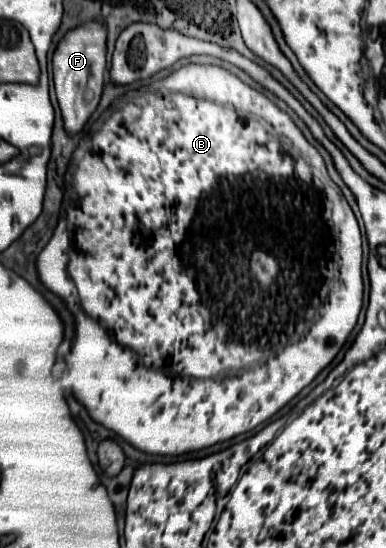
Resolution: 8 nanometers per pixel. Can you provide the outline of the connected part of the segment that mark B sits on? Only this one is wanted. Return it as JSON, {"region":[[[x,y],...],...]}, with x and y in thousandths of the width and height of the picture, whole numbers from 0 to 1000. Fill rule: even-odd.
{"region":[[[477,117],[477,120],[466,120],[461,128],[440,131],[430,142],[407,144],[407,148],[399,144],[381,157],[370,155],[363,157],[363,161],[358,159],[355,162],[337,164],[321,177],[324,181],[316,182],[316,188],[313,179],[303,182],[306,188],[295,192],[295,201],[290,197],[288,206],[275,212],[275,219],[259,226],[259,234],[254,234],[249,241],[233,237],[223,248],[207,252],[202,274],[192,277],[197,305],[184,303],[176,310],[179,316],[174,312],[166,321],[171,330],[171,343],[166,349],[166,356],[171,356],[171,378],[181,370],[181,376],[171,380],[171,405],[176,405],[179,416],[171,416],[166,405],[155,405],[155,409],[145,412],[135,434],[130,434],[124,445],[109,453],[109,460],[93,467],[93,496],[98,496],[104,515],[109,515],[135,536],[145,536],[145,540],[171,555],[171,562],[192,573],[192,580],[197,580],[197,602],[192,602],[192,624],[187,624],[187,631],[181,631],[181,650],[176,655],[166,653],[168,664],[161,664],[161,686],[171,684],[171,688],[181,686],[184,690],[187,706],[181,712],[187,712],[187,723],[223,745],[223,752],[233,755],[233,763],[238,763],[249,774],[259,774],[259,777],[280,781],[285,788],[295,788],[301,796],[321,799],[337,814],[347,814],[347,818],[358,818],[358,821],[368,821],[368,825],[378,825],[378,828],[404,828],[404,832],[472,832],[472,828],[492,828],[492,825],[508,825],[508,821],[528,821],[528,818],[539,818],[539,814],[554,814],[554,810],[565,810],[565,807],[585,807],[585,803],[596,803],[596,799],[606,799],[606,796],[622,796],[622,792],[637,792],[637,788],[658,785],[668,774],[689,770],[705,755],[715,755],[731,741],[741,741],[762,723],[772,723],[772,719],[777,719],[777,715],[782,715],[782,712],[788,712],[788,708],[865,657],[865,653],[870,653],[870,646],[881,642],[881,635],[886,635],[891,624],[902,620],[907,606],[917,602],[922,584],[927,584],[938,562],[938,449],[933,449],[933,445],[938,445],[938,429],[912,381],[883,347],[847,318],[834,285],[829,285],[824,274],[782,248],[777,234],[756,223],[756,215],[751,215],[736,201],[725,201],[725,197],[720,197],[684,170],[642,157],[642,153],[632,153],[617,139],[606,139],[606,135],[591,131],[585,124],[560,120],[560,117]],[[806,318],[811,319],[813,341],[819,341],[834,356],[839,380],[834,380],[834,369],[829,369],[829,365],[819,361],[819,354],[813,354],[813,343],[808,343],[808,332],[803,332]],[[870,449],[881,453],[881,467],[886,467],[886,482],[876,482],[876,485],[881,485],[876,511],[865,511],[865,485],[860,485],[860,460],[865,460]],[[860,511],[865,511],[865,518],[860,518],[865,533],[850,533],[850,547],[845,547],[845,555],[834,555],[834,536],[839,536],[834,529],[850,529],[845,522],[855,522]]]}

